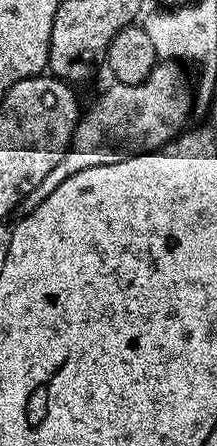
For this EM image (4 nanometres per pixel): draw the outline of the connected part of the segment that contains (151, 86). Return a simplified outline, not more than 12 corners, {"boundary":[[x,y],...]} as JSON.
{"boundary":[[183,69],[109,82],[64,159],[24,198],[31,213],[66,177],[158,151],[192,111]]}

